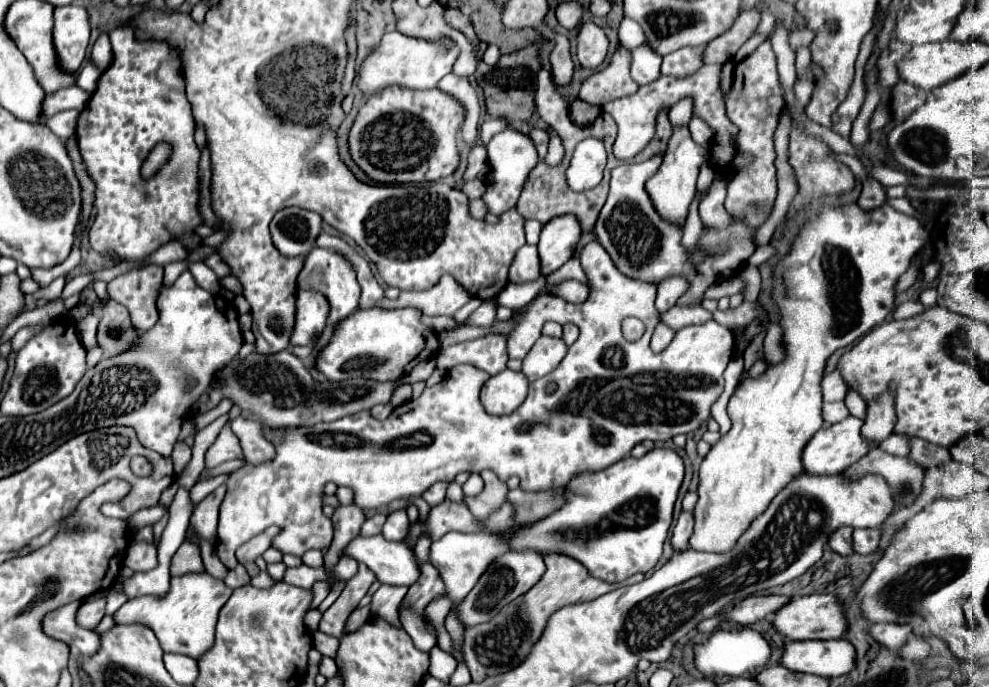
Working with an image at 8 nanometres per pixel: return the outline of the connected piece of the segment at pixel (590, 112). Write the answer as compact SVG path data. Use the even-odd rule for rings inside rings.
M579 101L579 103L581 103L581 109L573 109L571 111L571 121L575 125L591 125L595 121L595 117L601 113L601 109L595 107L595 105L589 105L593 109L585 109L587 103L583 103L583 101Z

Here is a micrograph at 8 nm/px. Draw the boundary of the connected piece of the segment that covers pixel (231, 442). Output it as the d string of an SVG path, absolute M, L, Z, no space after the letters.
M233 405L229 411L229 421L227 425L221 429L219 437L215 439L215 443L207 449L207 455L205 455L205 467L207 469L213 469L225 461L231 461L231 459L241 459L241 447L239 447L239 439L235 437L235 433L231 431L229 423L239 416L241 413L238 406Z

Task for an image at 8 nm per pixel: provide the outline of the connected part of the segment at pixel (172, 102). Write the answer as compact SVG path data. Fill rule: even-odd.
M131 27L109 33L113 61L99 77L97 89L77 121L79 149L95 179L97 217L89 229L95 251L113 251L121 259L143 259L173 235L201 225L197 211L199 149L193 141L195 121L185 97L181 65L163 41L137 41ZM157 143L169 143L171 155L151 179L141 177L141 165Z

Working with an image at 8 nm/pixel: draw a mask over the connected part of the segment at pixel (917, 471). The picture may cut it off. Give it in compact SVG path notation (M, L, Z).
M879 447L871 449L855 465L849 465L843 471L843 477L849 481L857 481L867 473L879 473L887 479L893 489L893 497L899 503L899 509L915 501L915 497L921 493L921 483L925 477L925 469L915 465L909 457L891 457Z

